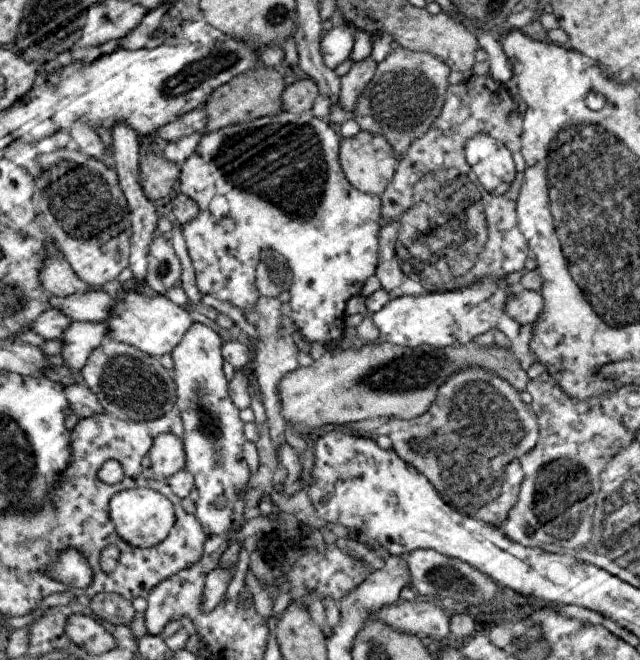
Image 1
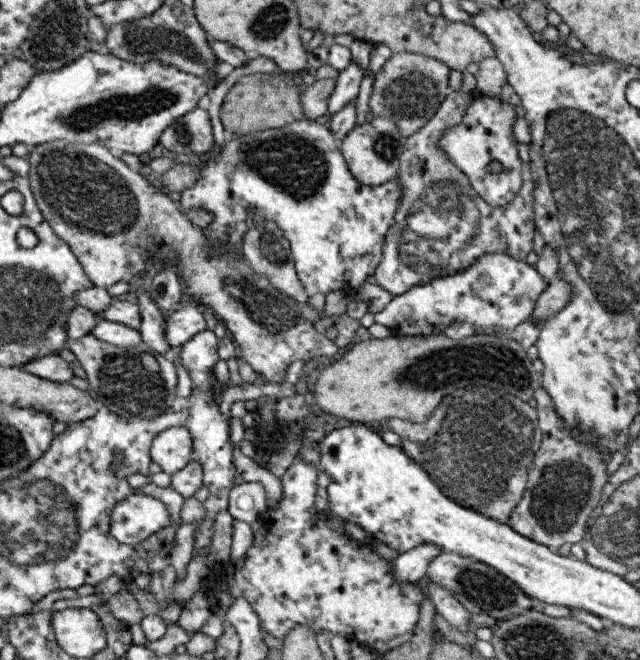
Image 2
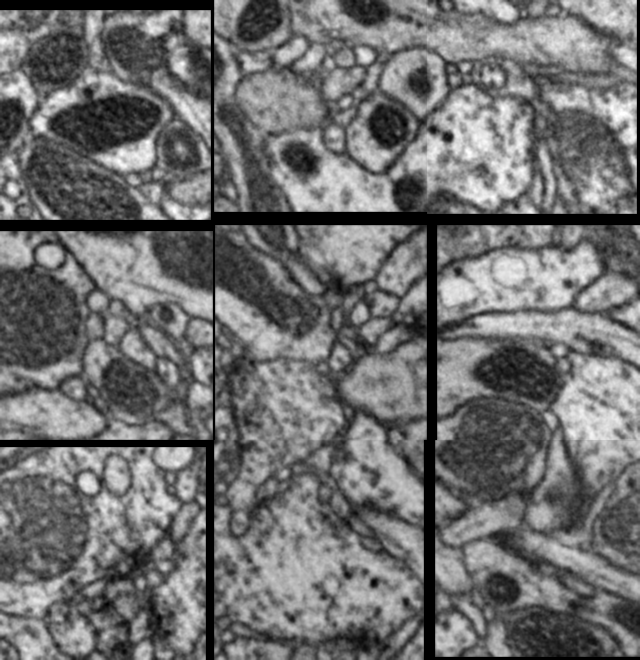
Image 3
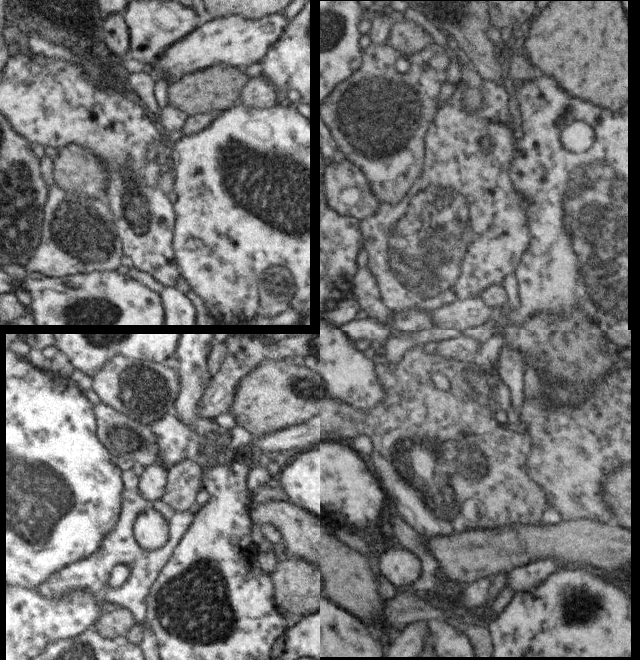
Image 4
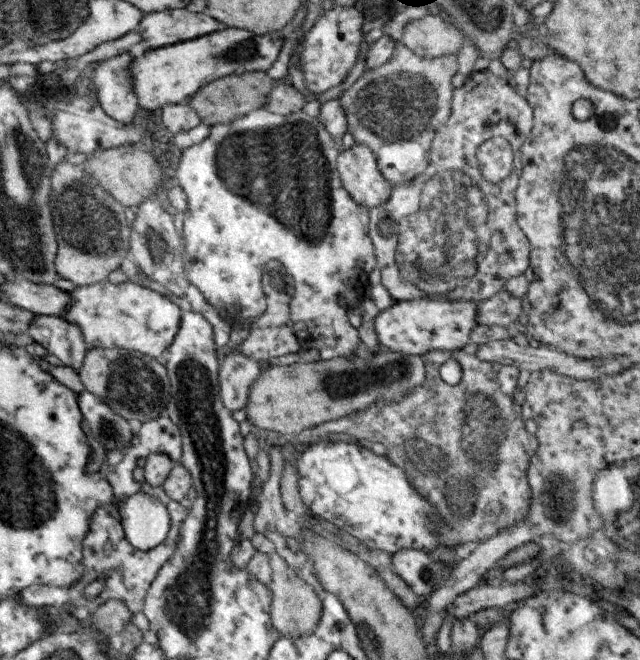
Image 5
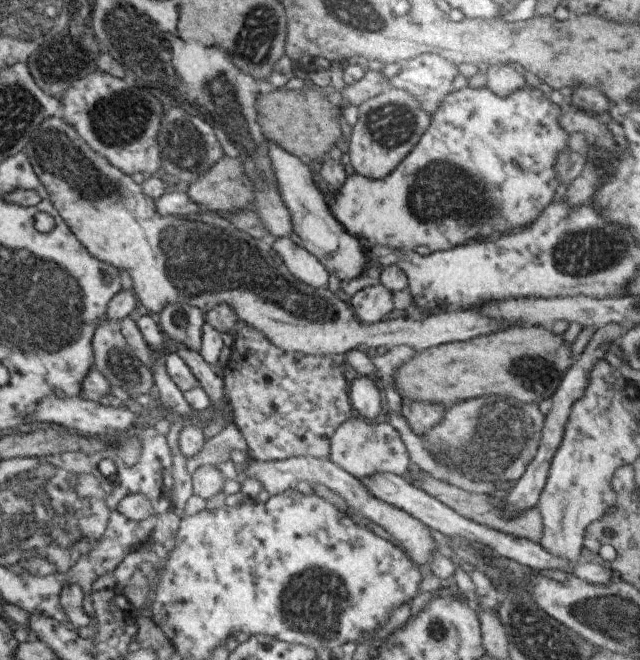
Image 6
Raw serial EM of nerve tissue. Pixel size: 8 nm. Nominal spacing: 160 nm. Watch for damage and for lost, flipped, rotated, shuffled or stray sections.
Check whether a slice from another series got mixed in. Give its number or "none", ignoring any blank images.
none

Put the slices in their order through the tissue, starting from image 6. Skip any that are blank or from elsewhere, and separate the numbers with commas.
6, 3, 2, 1, 5, 4

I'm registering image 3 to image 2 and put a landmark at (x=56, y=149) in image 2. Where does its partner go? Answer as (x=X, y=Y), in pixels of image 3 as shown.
(x=53, y=159)

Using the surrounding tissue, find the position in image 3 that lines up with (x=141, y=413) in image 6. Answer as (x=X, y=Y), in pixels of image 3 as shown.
(x=140, y=424)

